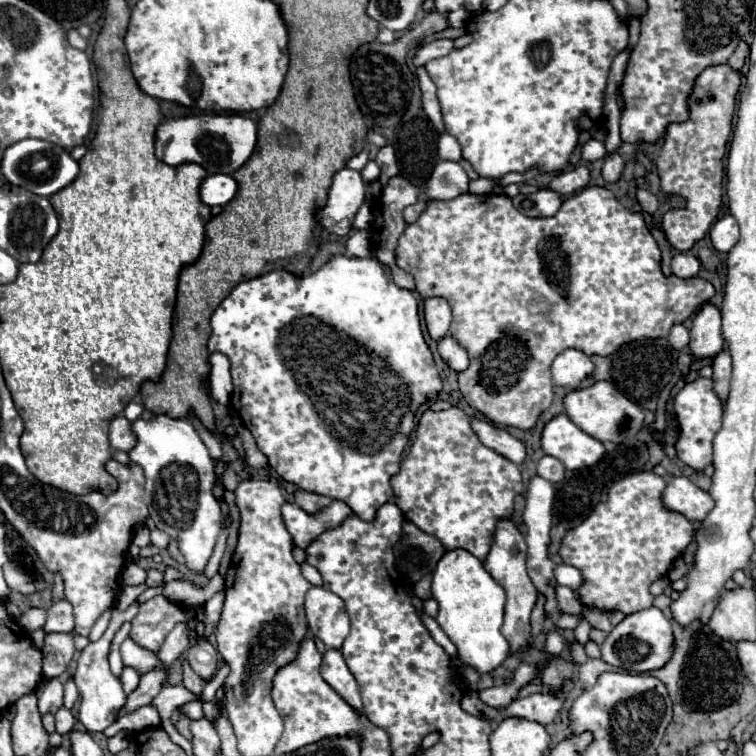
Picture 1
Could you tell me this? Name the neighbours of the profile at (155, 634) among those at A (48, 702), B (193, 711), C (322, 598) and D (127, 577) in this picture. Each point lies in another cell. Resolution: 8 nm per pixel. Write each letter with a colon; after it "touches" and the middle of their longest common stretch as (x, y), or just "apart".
A: apart
B: apart
C: apart
D: apart

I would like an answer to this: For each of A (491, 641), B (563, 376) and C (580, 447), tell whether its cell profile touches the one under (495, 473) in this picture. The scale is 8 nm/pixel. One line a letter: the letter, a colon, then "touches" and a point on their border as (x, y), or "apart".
A: touches (468, 551)
B: apart
C: apart

